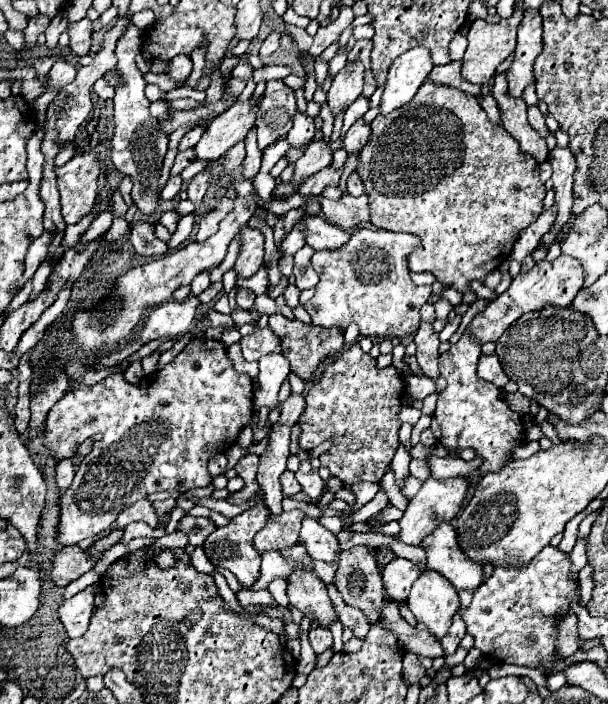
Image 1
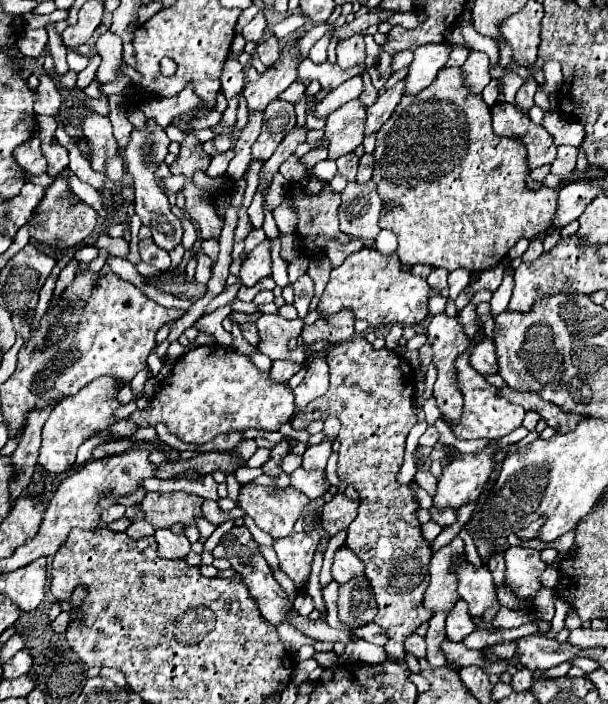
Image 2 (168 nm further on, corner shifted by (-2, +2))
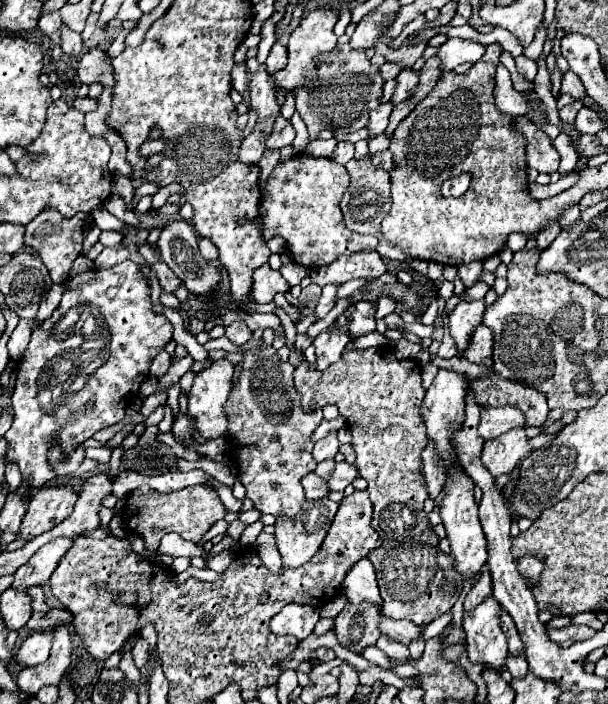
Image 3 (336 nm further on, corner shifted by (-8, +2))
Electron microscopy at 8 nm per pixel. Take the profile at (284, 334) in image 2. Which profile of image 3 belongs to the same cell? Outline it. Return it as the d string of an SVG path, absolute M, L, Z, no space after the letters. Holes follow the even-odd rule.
M336 284L324 286L322 296L320 296L320 304L316 306L316 312L314 312L318 318L324 318L334 308L334 304L336 304L336 292L338 292Z

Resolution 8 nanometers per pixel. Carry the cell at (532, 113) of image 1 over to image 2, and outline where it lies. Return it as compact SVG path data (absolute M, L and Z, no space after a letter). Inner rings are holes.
M532 78L532 80L526 80L524 86L518 90L518 94L516 94L516 104L518 104L522 110L528 112L528 110L534 106L536 88L538 88L538 82Z

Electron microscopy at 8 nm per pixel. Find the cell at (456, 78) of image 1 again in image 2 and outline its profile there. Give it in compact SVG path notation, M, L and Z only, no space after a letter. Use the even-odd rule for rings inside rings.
M472 50L468 60L462 64L462 78L464 78L464 84L470 90L470 94L480 94L484 90L484 86L490 82L488 68L490 68L488 56L484 52Z

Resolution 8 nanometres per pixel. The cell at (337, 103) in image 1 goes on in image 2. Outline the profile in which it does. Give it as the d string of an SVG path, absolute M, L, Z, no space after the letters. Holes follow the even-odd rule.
M354 34L348 40L342 40L336 46L336 54L338 54L338 66L342 70L354 68L360 62L366 60L366 52L364 52L364 42L362 42L362 34Z

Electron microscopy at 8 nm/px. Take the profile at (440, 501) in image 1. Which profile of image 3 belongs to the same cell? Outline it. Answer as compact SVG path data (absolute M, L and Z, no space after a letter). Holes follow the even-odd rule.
M516 428L484 444L482 464L490 470L494 478L498 478L500 474L512 472L514 466L530 452L532 452L532 446L528 444L526 428Z

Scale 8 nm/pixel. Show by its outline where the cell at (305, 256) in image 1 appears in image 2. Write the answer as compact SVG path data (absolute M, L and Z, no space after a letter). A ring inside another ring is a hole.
M302 274L294 284L294 308L298 310L298 316L304 318L308 314L308 304L314 296L314 282L308 274Z

